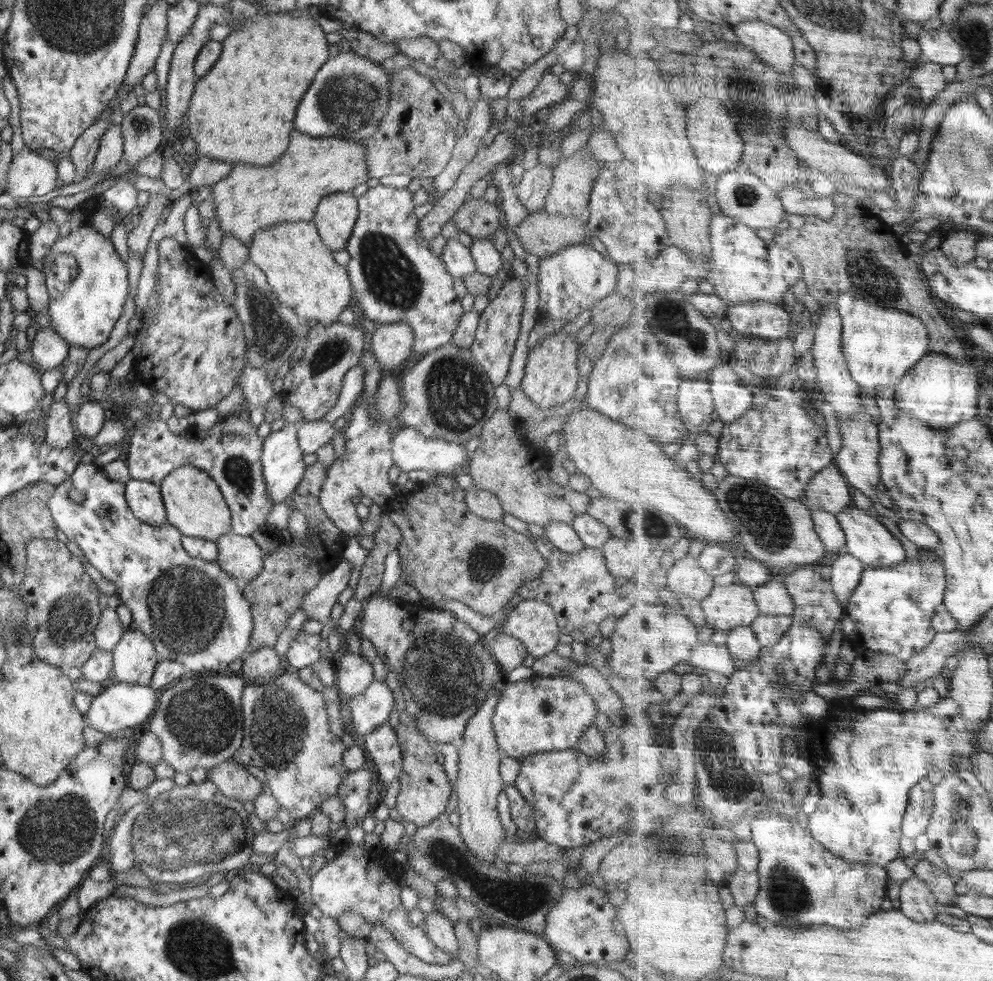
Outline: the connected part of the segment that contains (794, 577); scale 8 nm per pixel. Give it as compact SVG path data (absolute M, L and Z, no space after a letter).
M806 565L797 567L794 574L786 576L784 582L788 585L792 596L797 604L794 614L794 623L810 623L821 630L825 641L832 640L832 634L836 632L836 626L840 622L842 615L845 615L845 609L842 600L839 599L835 591L835 585L831 580L824 579L820 572L820 565Z

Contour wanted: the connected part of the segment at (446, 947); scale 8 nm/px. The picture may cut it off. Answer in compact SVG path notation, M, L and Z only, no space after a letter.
M438 911L426 915L424 918L424 933L428 939L437 947L452 955L452 960L459 958L459 945L455 936L453 923L450 919L445 918Z

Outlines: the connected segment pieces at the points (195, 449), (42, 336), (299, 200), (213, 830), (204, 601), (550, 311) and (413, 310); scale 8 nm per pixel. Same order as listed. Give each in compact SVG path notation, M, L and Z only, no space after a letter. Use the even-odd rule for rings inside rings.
M228 414L210 428L200 430L192 428L180 435L173 434L166 422L151 415L134 426L132 438L126 441L126 465L129 476L135 480L146 480L160 486L164 477L176 468L192 466L206 472L218 486L228 509L231 512L232 533L251 536L261 530L272 542L282 542L276 532L266 527L266 516L272 511L274 503L268 499L262 450L265 440L257 434L257 428L250 424L248 416Z
M52 327L39 330L32 344L32 356L36 372L43 374L58 368L67 357L69 344Z
M294 130L290 146L280 160L263 167L236 163L222 180L212 186L210 198L220 229L249 247L255 232L264 228L290 224L294 220L312 222L320 199L332 193L350 193L370 178L364 155L365 145L358 140L306 136Z
M210 780L201 783L191 782L188 786L175 785L155 799L146 798L135 804L129 811L122 812L114 828L114 834L108 838L110 846L109 869L113 876L118 877L118 884L150 888L157 883L192 882L203 874L211 874L204 884L211 888L225 878L229 870L239 869L250 871L252 864L262 866L273 862L275 854L267 856L253 852L254 829L248 820L249 814L244 805L237 800L228 798Z
M79 463L70 480L55 488L48 500L48 508L56 526L69 540L78 544L85 561L106 580L116 584L116 595L132 613L136 629L153 642L160 659L175 660L183 664L186 672L225 672L230 662L250 652L253 616L241 585L217 563L189 556L181 543L183 534L168 521L152 526L136 518L128 507L124 483L109 480L93 463ZM72 489L84 496L81 504L70 500L69 491Z
M573 244L550 256L540 258L537 274L540 312L552 320L564 318L569 322L598 302L622 304L620 281L617 278L620 269L621 265L602 257L602 253L596 251L592 244Z
M382 184L369 188L357 199L358 217L345 249L350 254L347 271L354 302L366 316L367 324L379 326L408 323L414 332L412 350L416 358L450 343L464 311L461 300L454 291L454 277L446 270L445 262L430 251L430 240L425 240L419 234L420 220L413 211L416 207L412 201L413 194L407 188L393 188Z

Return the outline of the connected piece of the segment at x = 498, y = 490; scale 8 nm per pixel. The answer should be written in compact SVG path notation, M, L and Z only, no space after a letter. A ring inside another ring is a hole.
M497 408L493 412L479 436L480 446L469 462L468 474L472 475L474 486L494 494L504 512L524 522L542 527L554 521L571 525L576 515L588 512L588 504L592 500L568 485L558 486L550 481L547 459L552 454L540 448L535 441L527 446L518 439L516 431L522 429L521 422L516 422L509 411Z

